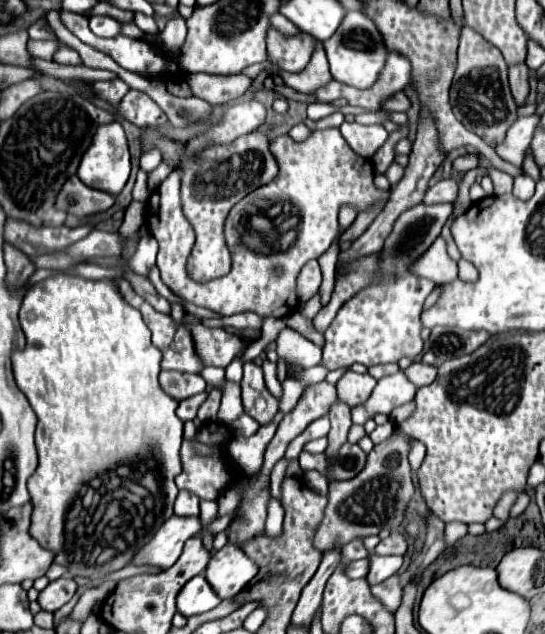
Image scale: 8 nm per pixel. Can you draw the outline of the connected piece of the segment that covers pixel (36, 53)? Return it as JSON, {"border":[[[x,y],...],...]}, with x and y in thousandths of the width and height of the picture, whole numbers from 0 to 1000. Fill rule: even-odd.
{"border":[[[53,63],[50,66],[50,82],[61,91],[86,91],[86,95],[94,95],[101,79],[105,79],[101,66],[75,66],[75,63]]]}

